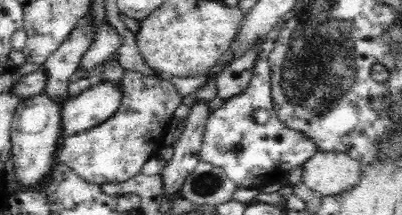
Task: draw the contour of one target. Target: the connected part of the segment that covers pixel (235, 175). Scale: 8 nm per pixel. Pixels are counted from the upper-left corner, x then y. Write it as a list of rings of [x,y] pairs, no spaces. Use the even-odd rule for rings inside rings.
[[[266,40],[253,67],[253,76],[245,90],[227,99],[220,108],[208,117],[204,129],[200,160],[222,168],[237,188],[269,189],[277,183],[291,168],[307,162],[317,150],[313,139],[299,130],[289,129],[277,116],[273,106],[271,88],[270,55],[275,49],[275,42]],[[265,109],[269,115],[266,124],[258,124],[252,117],[254,110]]]

